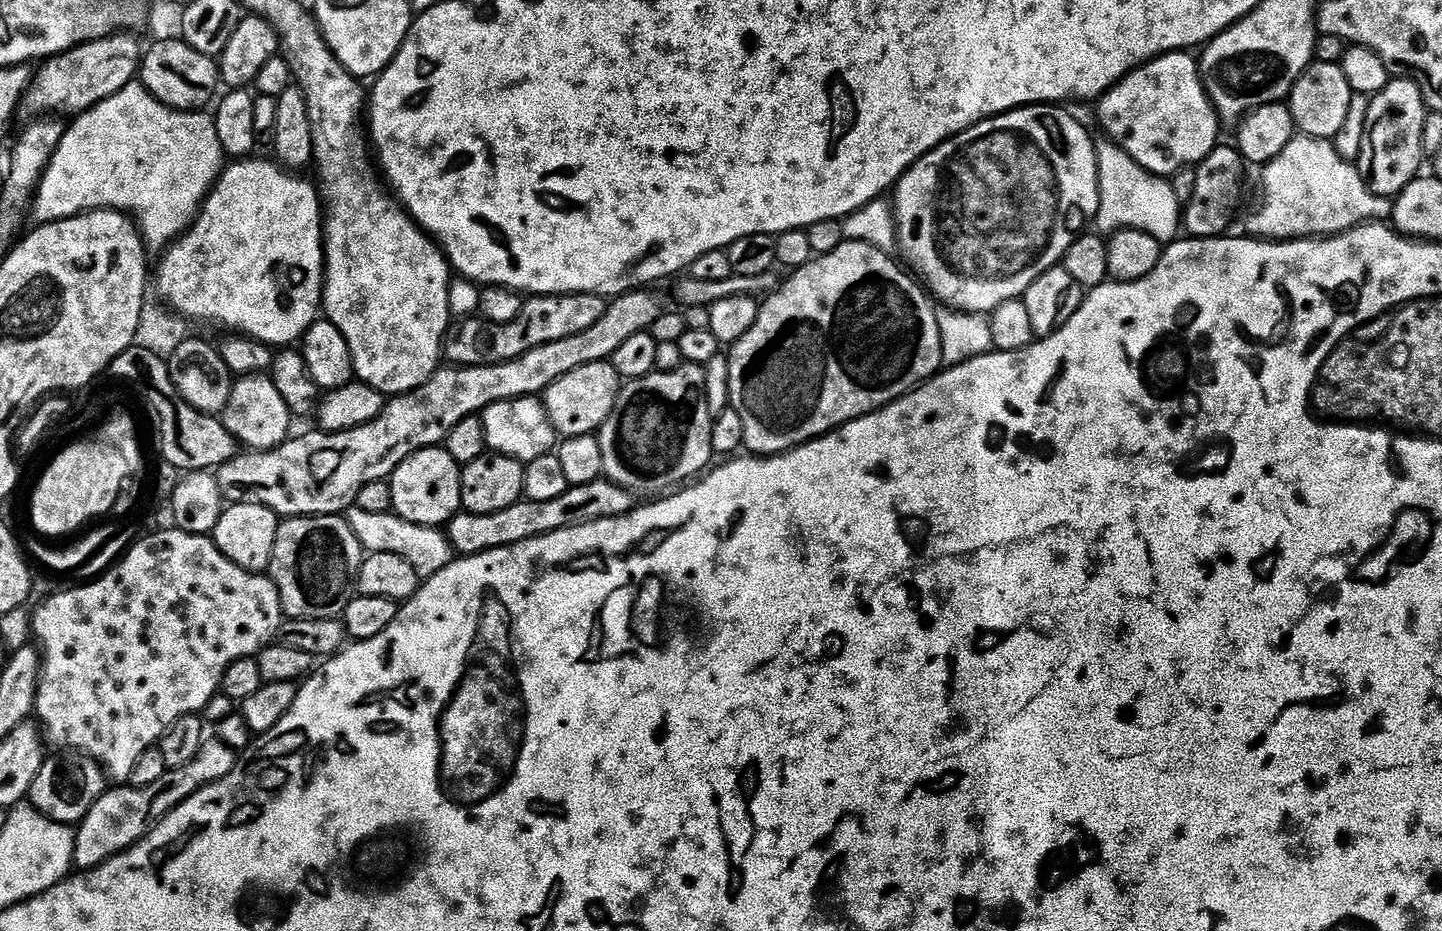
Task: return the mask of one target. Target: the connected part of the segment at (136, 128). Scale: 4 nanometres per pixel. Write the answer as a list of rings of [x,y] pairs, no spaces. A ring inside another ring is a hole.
[[[133,82],[127,84],[122,90],[118,90],[118,94],[103,100],[101,104],[96,104],[88,109],[87,112],[79,113],[73,120],[76,121],[73,124],[69,123],[65,127],[62,142],[56,146],[55,152],[52,153],[48,167],[45,168],[34,193],[34,208],[36,204],[37,221],[65,220],[71,216],[78,216],[82,212],[91,212],[93,210],[115,210],[125,214],[134,214],[134,220],[139,227],[140,235],[143,236],[144,243],[149,249],[157,248],[157,250],[163,250],[167,248],[193,223],[204,197],[211,191],[212,185],[216,182],[222,170],[222,165],[225,163],[226,157],[222,149],[220,149],[215,119],[204,110],[180,112],[176,108],[167,108],[162,102],[155,100],[144,89],[143,84]]]

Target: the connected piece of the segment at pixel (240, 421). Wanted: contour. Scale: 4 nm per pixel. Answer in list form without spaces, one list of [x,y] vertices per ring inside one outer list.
[[[245,375],[231,385],[229,400],[224,406],[222,421],[224,428],[245,449],[254,452],[268,452],[289,439],[288,427],[294,422],[294,415],[278,394],[276,385],[263,375]]]

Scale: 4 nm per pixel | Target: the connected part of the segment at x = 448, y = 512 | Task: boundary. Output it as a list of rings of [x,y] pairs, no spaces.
[[[442,446],[423,448],[412,452],[392,471],[387,481],[392,499],[391,511],[397,517],[411,524],[421,524],[424,528],[447,525],[448,521],[461,511],[460,474],[462,468],[450,458]]]

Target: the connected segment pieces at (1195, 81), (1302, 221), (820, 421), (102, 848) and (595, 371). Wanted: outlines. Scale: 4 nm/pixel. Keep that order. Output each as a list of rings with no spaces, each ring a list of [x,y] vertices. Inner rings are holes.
[[[1187,51],[1182,52],[1167,52],[1165,56],[1158,56],[1154,60],[1143,64],[1141,68],[1135,68],[1129,72],[1120,83],[1114,85],[1112,89],[1105,92],[1099,97],[1098,105],[1100,104],[1100,124],[1104,127],[1104,132],[1109,136],[1111,143],[1120,151],[1125,152],[1127,156],[1132,158],[1134,162],[1138,162],[1138,166],[1142,166],[1148,172],[1153,172],[1155,176],[1171,178],[1176,175],[1182,168],[1199,165],[1200,161],[1205,160],[1215,148],[1218,147],[1216,140],[1220,136],[1220,128],[1222,129],[1222,121],[1216,114],[1216,107],[1212,105],[1212,100],[1208,96],[1208,89],[1204,87],[1204,77],[1200,74],[1200,66],[1195,55],[1189,54]]]
[[[1297,134],[1292,141],[1269,164],[1263,165],[1264,205],[1248,220],[1249,233],[1259,234],[1273,242],[1281,240],[1302,240],[1305,238],[1323,238],[1348,232],[1369,222],[1384,222],[1391,217],[1393,201],[1375,196],[1368,183],[1360,177],[1356,164],[1347,164],[1339,154],[1332,140],[1316,140],[1313,136]]]
[[[845,240],[830,254],[816,256],[807,264],[795,269],[789,275],[792,277],[765,304],[759,305],[754,326],[750,326],[750,330],[746,330],[746,334],[742,334],[740,341],[731,345],[727,353],[730,370],[728,398],[738,418],[742,418],[744,448],[752,451],[749,453],[759,454],[761,457],[775,456],[799,448],[800,445],[810,440],[819,440],[820,437],[836,431],[844,424],[850,423],[851,420],[869,416],[871,412],[877,412],[878,409],[885,408],[892,401],[908,395],[913,388],[931,380],[941,371],[944,359],[942,358],[942,340],[936,321],[937,309],[932,309],[933,301],[926,295],[925,289],[907,271],[905,272],[888,257],[885,251],[872,244]]]
[[[112,786],[109,792],[101,791],[95,802],[90,806],[90,810],[84,816],[84,819],[80,821],[75,829],[76,849],[72,851],[72,862],[77,869],[96,868],[111,856],[117,856],[119,852],[131,848],[140,839],[141,829],[119,828],[116,823],[119,820],[126,819],[127,816],[142,815],[151,806],[152,799],[156,796],[156,788],[152,786],[128,787],[132,786]]]
[[[607,359],[585,362],[555,380],[544,389],[542,403],[557,437],[593,435],[606,422],[621,387],[621,378]]]

